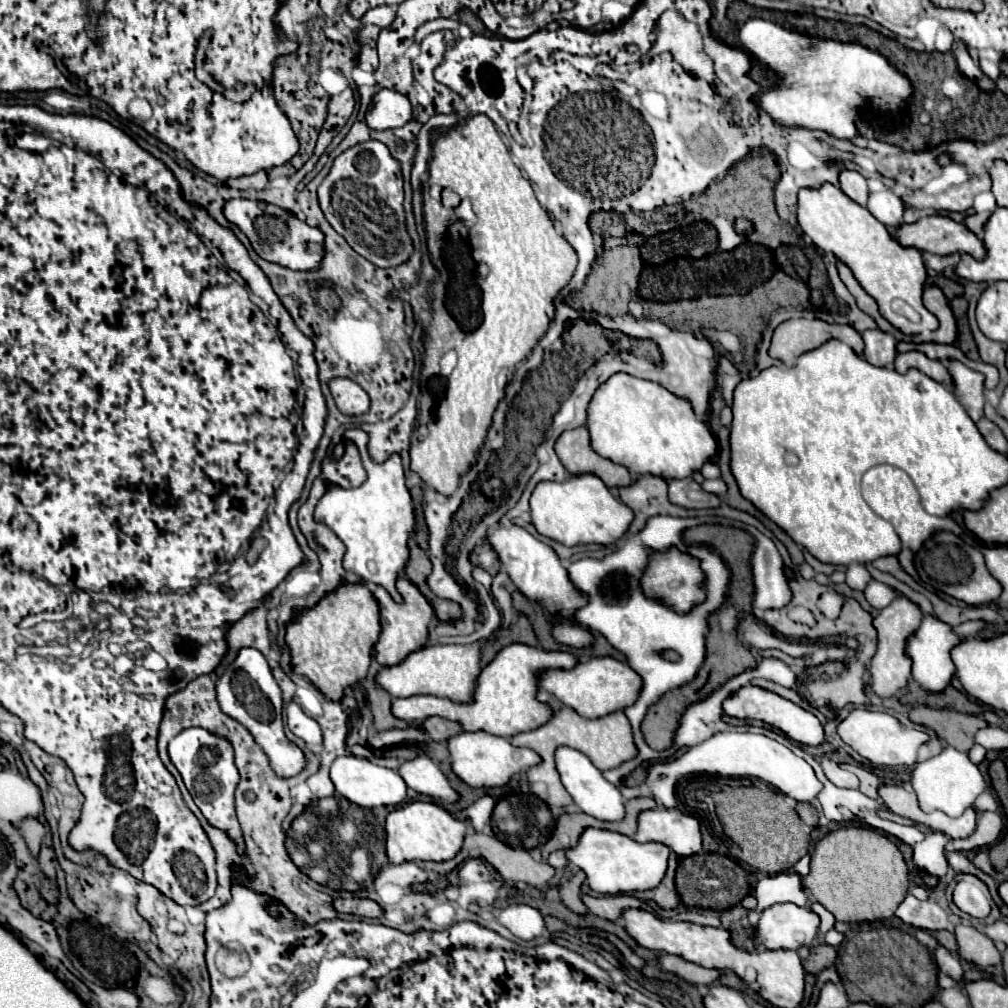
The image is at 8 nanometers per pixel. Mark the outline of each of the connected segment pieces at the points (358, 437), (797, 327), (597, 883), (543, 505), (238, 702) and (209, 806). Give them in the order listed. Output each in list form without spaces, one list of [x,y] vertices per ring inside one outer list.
[[[355,427],[347,429],[343,433],[343,441],[335,445],[335,461],[343,457],[345,441],[355,443],[355,447],[359,449],[363,467],[367,471],[367,481],[357,489],[329,485],[315,507],[315,521],[321,521],[331,527],[335,535],[347,545],[347,555],[343,563],[345,571],[355,573],[365,583],[381,585],[397,603],[401,603],[403,599],[395,589],[395,581],[405,571],[405,565],[409,561],[409,539],[415,535],[413,503],[405,485],[401,457],[391,455],[385,463],[375,463],[367,453],[367,433]]]
[[[789,319],[775,329],[769,355],[791,367],[799,355],[817,349],[829,339],[847,343],[857,355],[863,353],[861,335],[849,325],[829,325],[821,319]]]
[[[585,829],[577,847],[567,851],[567,859],[587,873],[587,883],[593,891],[603,895],[619,895],[627,891],[655,889],[665,877],[669,853],[671,849],[663,843],[637,843],[621,833]]]
[[[577,475],[563,483],[539,483],[531,495],[531,517],[541,535],[573,547],[583,543],[611,545],[627,533],[635,515],[623,501],[611,495],[597,475]]]
[[[241,649],[237,659],[233,661],[233,665],[219,677],[217,699],[219,699],[221,709],[229,717],[237,719],[241,725],[245,725],[253,733],[255,741],[267,753],[269,763],[271,763],[273,771],[277,773],[277,777],[287,779],[305,769],[305,765],[307,765],[305,753],[295,743],[291,743],[283,731],[281,689],[271,675],[267,659],[257,649]]]
[[[189,727],[171,739],[169,757],[173,765],[179,769],[179,773],[183,775],[189,793],[193,795],[195,803],[209,819],[209,823],[229,831],[231,839],[237,843],[237,851],[243,853],[243,837],[235,815],[235,789],[239,783],[239,771],[235,767],[235,751],[231,741],[203,727]]]

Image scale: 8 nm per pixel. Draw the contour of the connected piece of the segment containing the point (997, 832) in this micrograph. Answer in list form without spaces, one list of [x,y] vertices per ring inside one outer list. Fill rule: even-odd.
[[[979,813],[977,829],[967,839],[951,839],[945,849],[947,851],[971,851],[979,847],[993,845],[1003,833],[1003,817],[999,813]]]

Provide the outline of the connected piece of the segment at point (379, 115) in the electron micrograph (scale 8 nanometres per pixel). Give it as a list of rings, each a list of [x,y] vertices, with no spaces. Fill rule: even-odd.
[[[381,89],[367,111],[367,125],[377,131],[403,127],[413,117],[413,107],[409,99],[397,91]]]

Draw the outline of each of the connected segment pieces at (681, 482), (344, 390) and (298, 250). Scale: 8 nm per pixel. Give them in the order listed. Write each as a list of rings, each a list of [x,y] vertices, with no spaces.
[[[691,477],[671,479],[669,481],[669,499],[671,499],[671,503],[687,507],[687,509],[711,509],[711,507],[719,507],[719,503],[721,503],[721,499],[717,495],[703,491],[701,485],[695,483]]]
[[[333,379],[329,389],[343,415],[363,415],[369,411],[369,395],[355,381]]]
[[[231,199],[225,205],[225,217],[235,223],[251,241],[253,249],[271,263],[295,269],[295,271],[315,271],[321,265],[325,255],[323,239],[325,235],[317,229],[307,225],[305,221],[297,219],[293,213],[265,203],[265,201],[249,201],[249,199]]]

